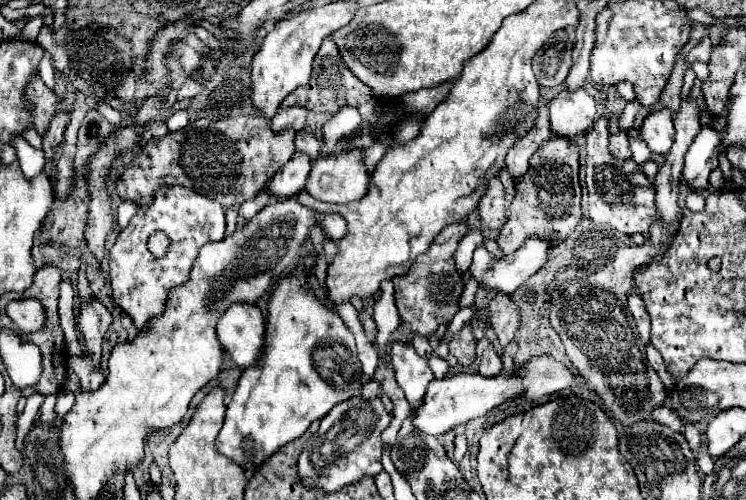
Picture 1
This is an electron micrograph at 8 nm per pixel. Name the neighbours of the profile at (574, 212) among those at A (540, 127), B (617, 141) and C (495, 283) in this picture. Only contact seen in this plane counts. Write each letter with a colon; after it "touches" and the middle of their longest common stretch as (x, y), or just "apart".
A: touches (532, 155)
B: apart
C: touches (529, 238)

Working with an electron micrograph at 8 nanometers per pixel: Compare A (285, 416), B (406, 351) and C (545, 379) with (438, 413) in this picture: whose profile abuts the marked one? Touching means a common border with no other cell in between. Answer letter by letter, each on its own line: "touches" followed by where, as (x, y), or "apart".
A: apart
B: touches (424, 395)
C: touches (523, 387)

